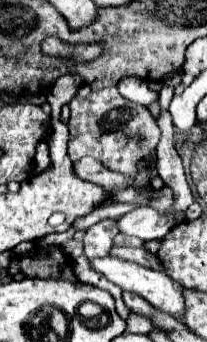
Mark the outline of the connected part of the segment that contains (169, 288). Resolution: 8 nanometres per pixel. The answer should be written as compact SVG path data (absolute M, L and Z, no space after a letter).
M107 254L107 258L91 258L89 260L91 268L99 274L103 274L109 282L117 284L123 292L133 292L133 294L139 294L143 300L147 300L153 308L161 310L161 312L167 312L171 316L181 316L185 312L185 306L183 306L183 288L173 282L167 274L161 274L157 270L151 270L151 268L145 268L145 266L139 266L135 262L127 262L127 260L121 260L121 258L111 258L111 254Z

